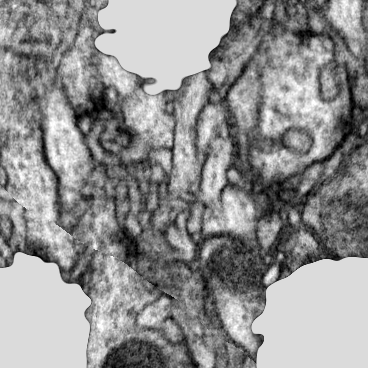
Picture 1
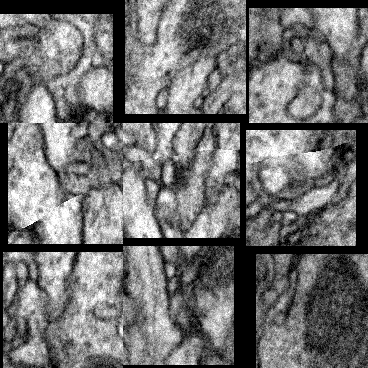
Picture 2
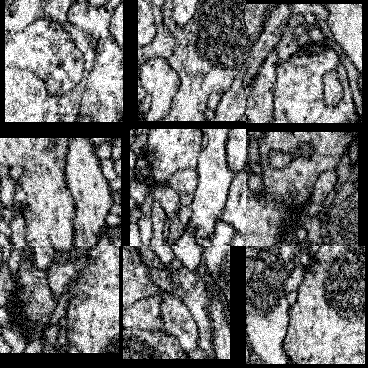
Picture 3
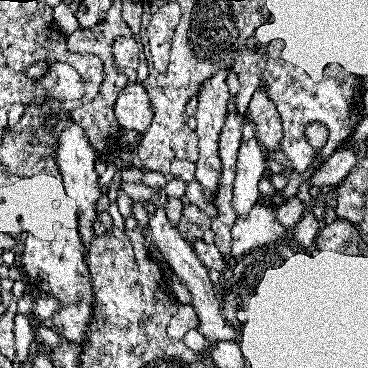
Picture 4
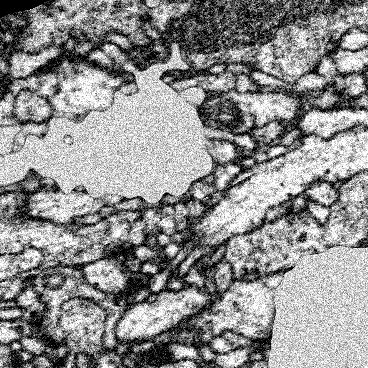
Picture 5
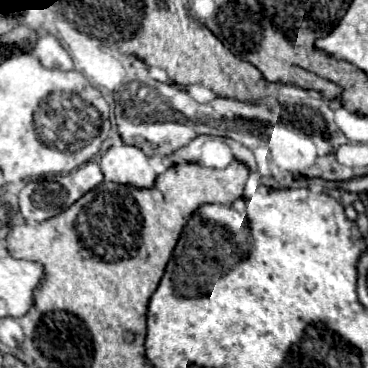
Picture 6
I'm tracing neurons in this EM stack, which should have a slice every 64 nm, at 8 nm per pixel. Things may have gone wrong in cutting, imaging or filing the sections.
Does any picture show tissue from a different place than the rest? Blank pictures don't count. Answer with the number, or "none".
6

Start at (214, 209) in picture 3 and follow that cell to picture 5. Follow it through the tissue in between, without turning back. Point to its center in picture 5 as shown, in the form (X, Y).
(61, 206)

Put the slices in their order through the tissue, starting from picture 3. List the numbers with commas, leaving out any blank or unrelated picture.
3, 1, 4, 2, 5

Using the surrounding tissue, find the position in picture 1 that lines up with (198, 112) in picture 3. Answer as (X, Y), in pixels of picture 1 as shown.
(165, 103)

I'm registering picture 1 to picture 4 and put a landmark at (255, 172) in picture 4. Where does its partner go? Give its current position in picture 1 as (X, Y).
(225, 161)

